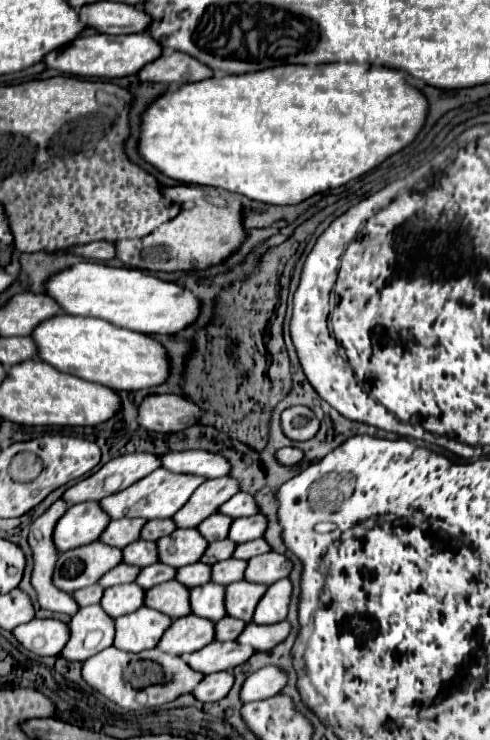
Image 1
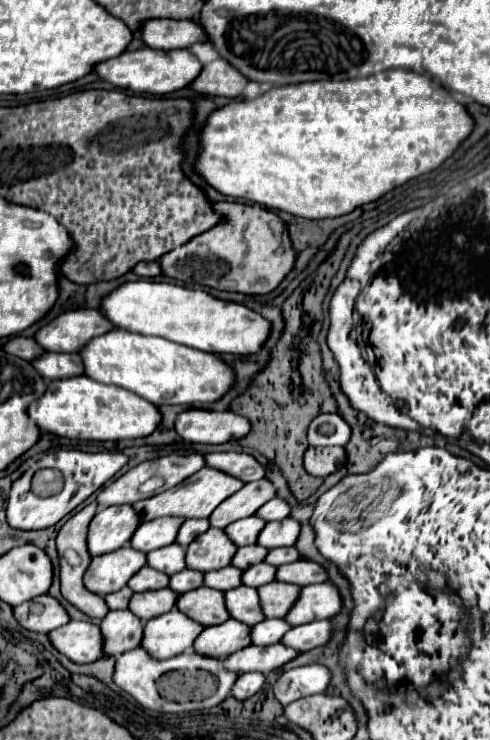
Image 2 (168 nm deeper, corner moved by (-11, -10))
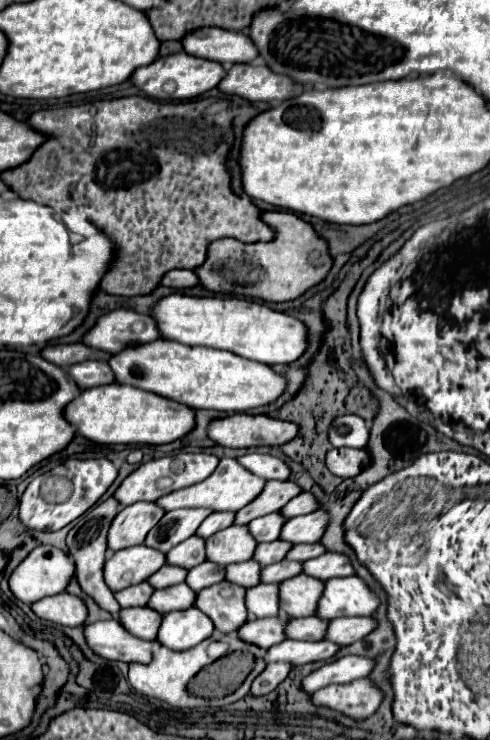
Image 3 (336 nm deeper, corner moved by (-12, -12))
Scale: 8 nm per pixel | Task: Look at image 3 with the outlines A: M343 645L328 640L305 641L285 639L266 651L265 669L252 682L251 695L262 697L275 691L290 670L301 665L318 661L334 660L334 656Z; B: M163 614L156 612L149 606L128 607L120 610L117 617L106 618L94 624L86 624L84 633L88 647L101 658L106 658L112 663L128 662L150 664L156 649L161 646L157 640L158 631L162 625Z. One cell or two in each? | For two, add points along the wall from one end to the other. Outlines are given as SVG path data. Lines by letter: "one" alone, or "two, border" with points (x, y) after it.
A: two, border (266, 663), (286, 660), (295, 666)
B: two, border (117, 616), (119, 621), (131, 633), (143, 639), (156, 639)

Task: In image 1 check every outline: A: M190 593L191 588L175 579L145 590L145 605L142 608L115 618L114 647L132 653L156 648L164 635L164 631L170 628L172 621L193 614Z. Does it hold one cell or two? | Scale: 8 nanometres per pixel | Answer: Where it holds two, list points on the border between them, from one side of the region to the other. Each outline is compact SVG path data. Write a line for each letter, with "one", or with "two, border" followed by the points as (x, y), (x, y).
A: two, border (144, 605), (165, 612), (173, 620)

